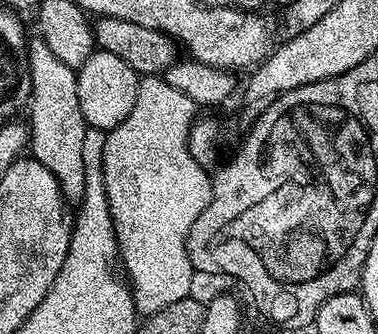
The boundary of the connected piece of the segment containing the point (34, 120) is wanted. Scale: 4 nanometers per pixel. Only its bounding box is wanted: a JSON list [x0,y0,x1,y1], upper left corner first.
[26,37,86,201]

